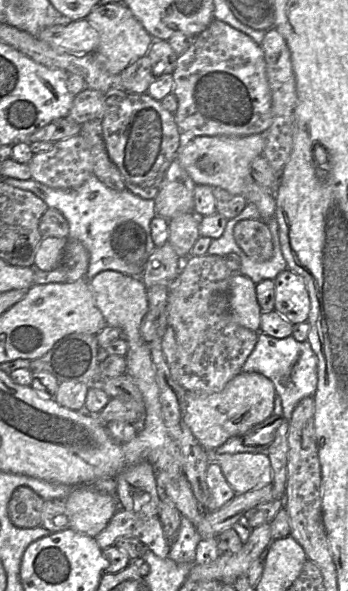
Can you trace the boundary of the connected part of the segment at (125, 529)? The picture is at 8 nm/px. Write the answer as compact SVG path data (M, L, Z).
M119 508L107 526L95 537L101 550L115 546L120 538L135 537L159 558L167 558L171 549L163 532L159 516L138 516Z

